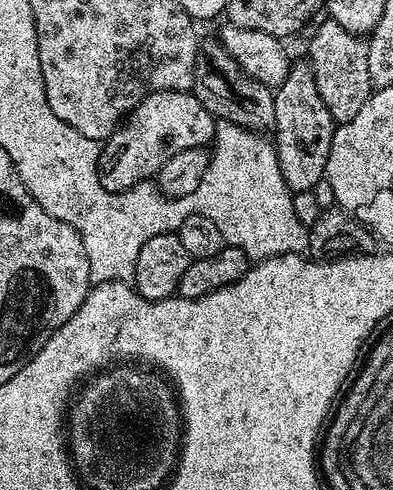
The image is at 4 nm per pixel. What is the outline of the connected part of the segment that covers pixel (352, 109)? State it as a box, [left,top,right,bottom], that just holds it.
[307,18,374,125]

